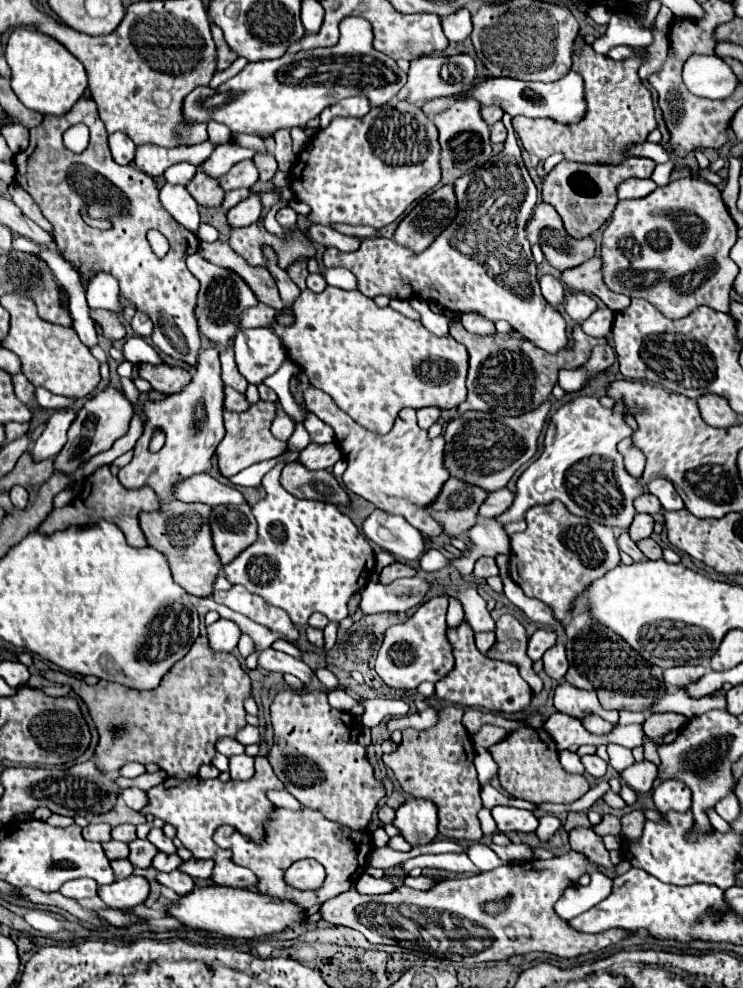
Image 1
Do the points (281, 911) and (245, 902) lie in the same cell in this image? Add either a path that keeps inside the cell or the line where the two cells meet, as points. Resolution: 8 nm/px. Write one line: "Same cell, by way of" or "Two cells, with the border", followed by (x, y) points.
Same cell, by way of (262, 906)

